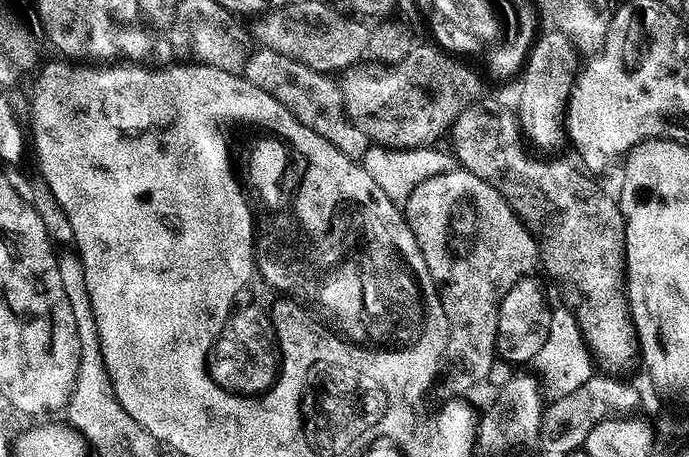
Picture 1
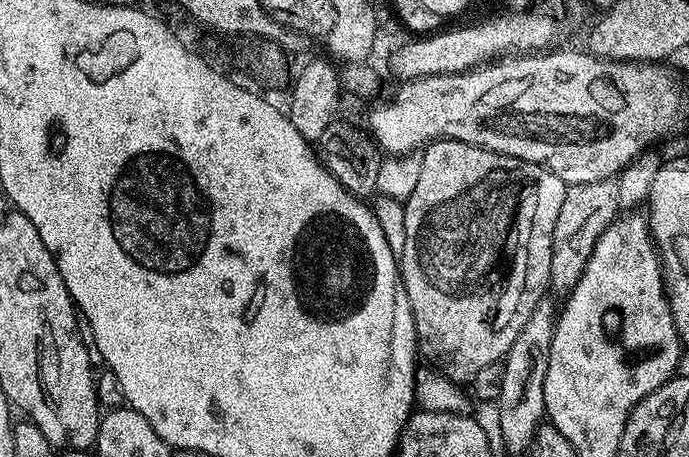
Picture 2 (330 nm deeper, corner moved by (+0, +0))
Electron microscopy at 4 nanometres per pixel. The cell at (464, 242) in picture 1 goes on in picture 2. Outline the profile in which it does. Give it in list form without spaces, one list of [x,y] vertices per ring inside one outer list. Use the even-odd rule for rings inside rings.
[[[433,140],[423,149],[420,156],[420,173],[418,186],[414,186],[414,194],[403,205],[406,228],[405,249],[398,257],[400,279],[404,285],[404,293],[408,296],[410,310],[416,327],[416,343],[421,357],[424,356],[435,371],[461,386],[471,385],[472,379],[480,370],[491,364],[499,364],[510,350],[514,338],[522,330],[522,326],[530,318],[534,306],[550,288],[550,258],[552,257],[552,235],[558,222],[558,210],[562,210],[562,198],[566,185],[543,164],[531,164],[501,152],[491,152],[466,142],[457,140]]]

